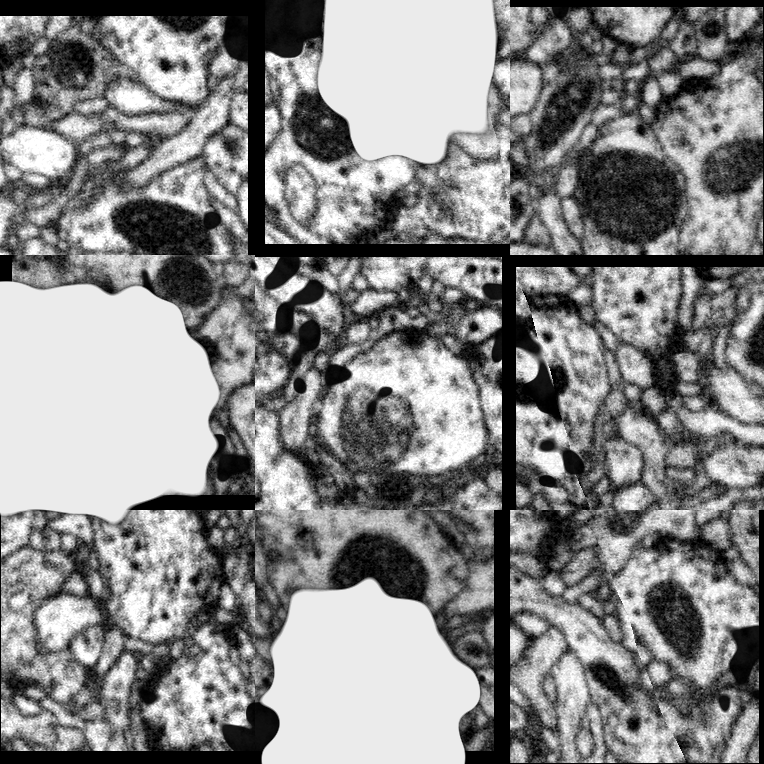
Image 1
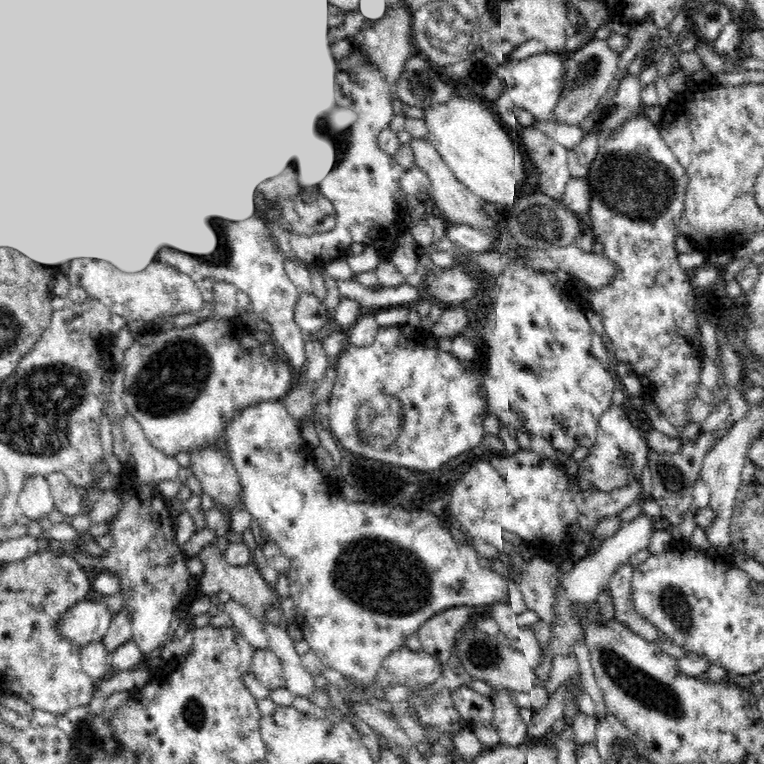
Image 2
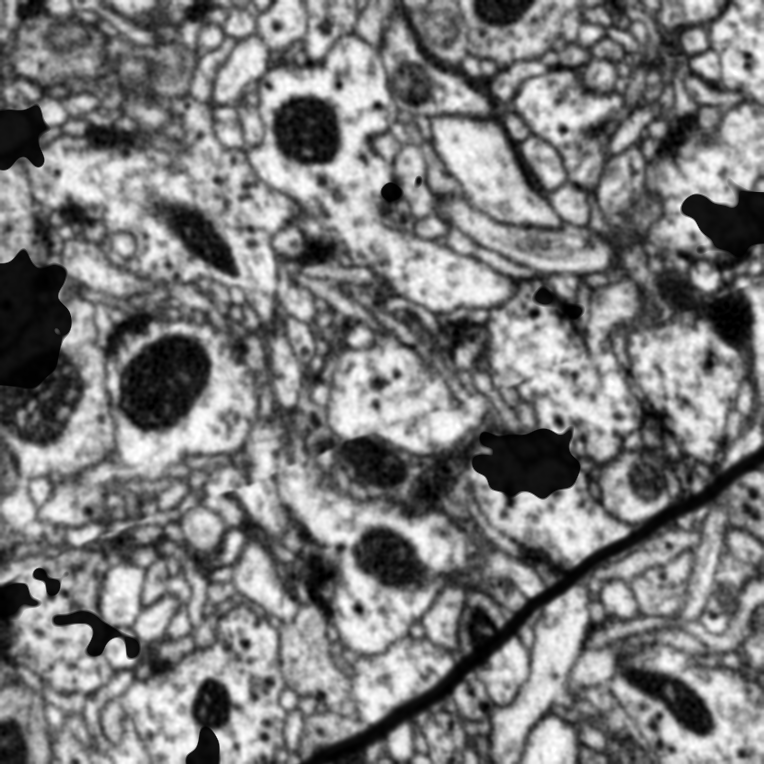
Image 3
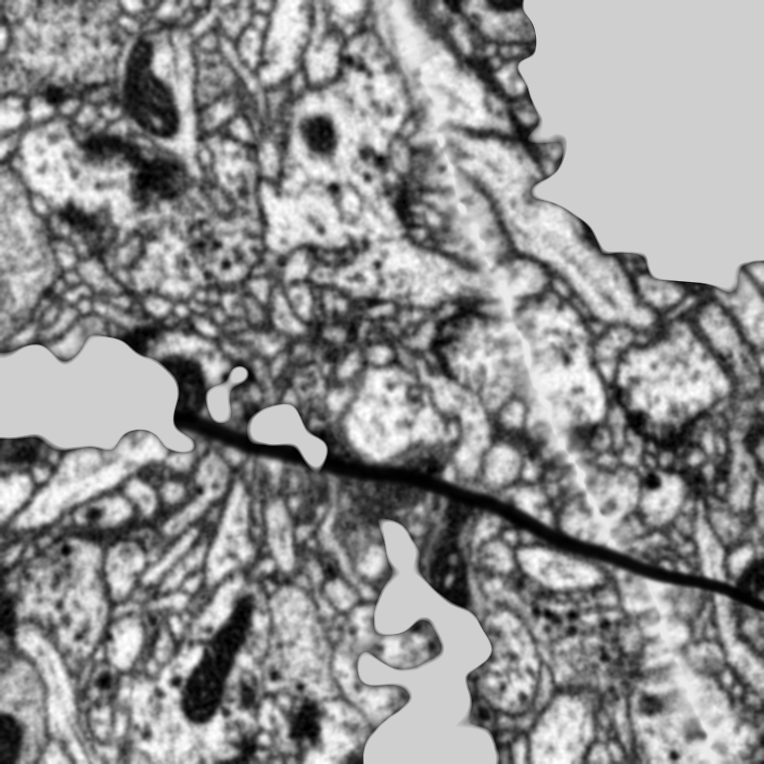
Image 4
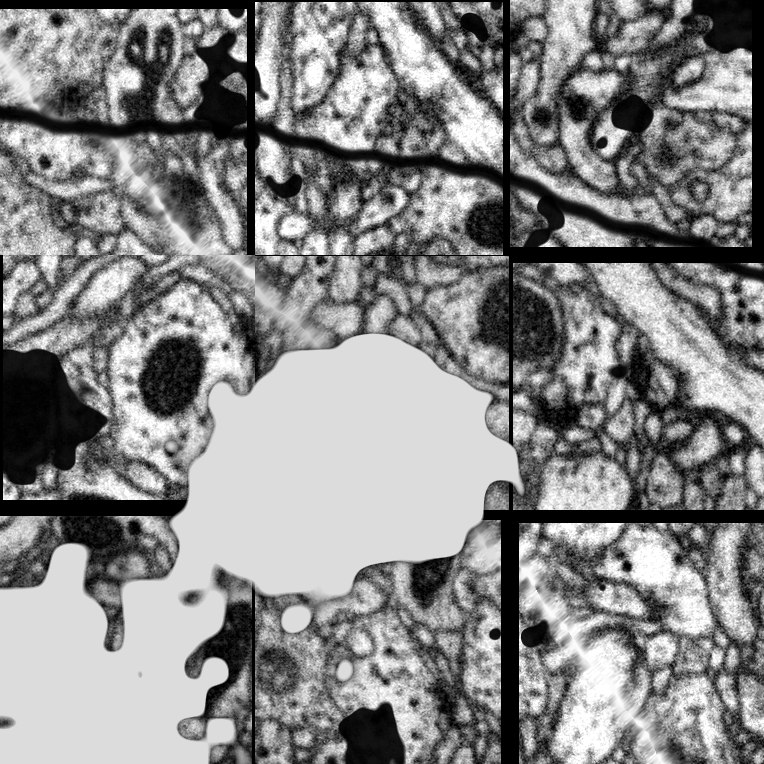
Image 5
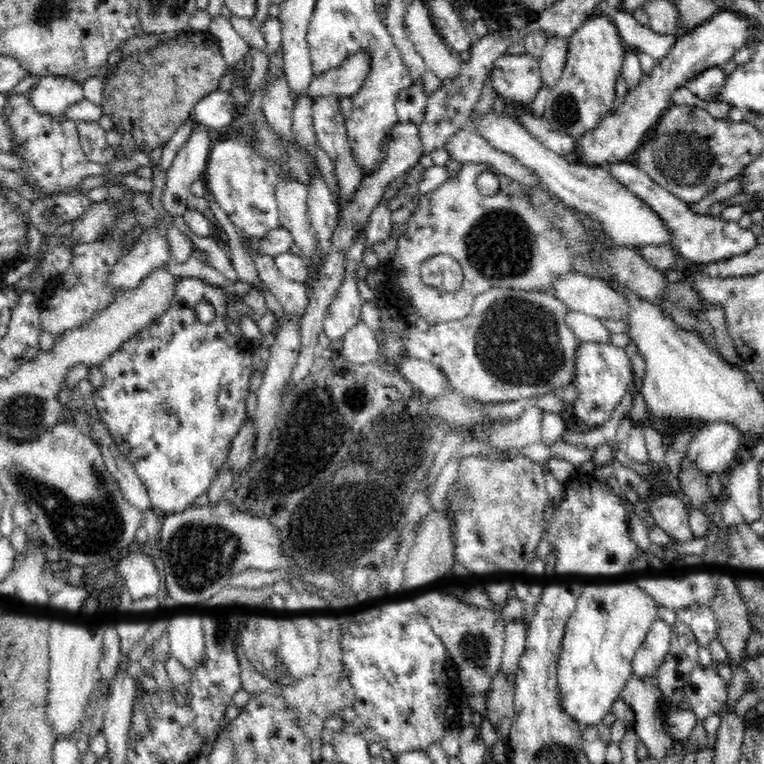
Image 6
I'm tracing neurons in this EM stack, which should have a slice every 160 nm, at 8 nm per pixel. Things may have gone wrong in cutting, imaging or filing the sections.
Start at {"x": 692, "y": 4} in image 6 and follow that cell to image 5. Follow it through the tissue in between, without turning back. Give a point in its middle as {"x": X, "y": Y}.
{"x": 633, "y": 36}

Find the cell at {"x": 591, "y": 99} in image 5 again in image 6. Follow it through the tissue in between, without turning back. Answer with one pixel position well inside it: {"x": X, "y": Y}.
{"x": 705, "y": 240}

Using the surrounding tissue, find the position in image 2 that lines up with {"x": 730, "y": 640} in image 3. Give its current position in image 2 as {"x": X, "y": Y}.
{"x": 724, "y": 643}

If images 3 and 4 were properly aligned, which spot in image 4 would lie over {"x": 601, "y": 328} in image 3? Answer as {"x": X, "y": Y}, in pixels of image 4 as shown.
{"x": 601, "y": 318}

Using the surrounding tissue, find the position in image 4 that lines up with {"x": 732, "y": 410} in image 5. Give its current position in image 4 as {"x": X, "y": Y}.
{"x": 723, "y": 431}

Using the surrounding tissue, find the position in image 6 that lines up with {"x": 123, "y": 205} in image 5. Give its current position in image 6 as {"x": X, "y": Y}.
{"x": 124, "y": 210}

